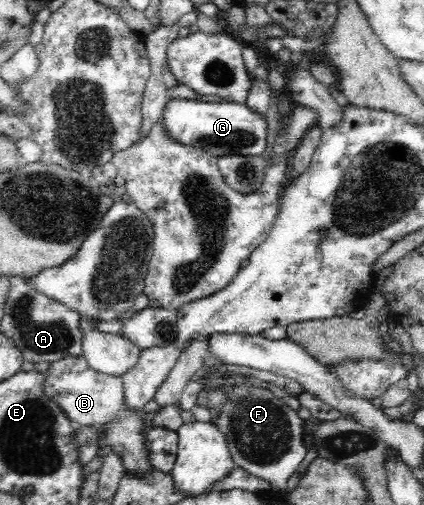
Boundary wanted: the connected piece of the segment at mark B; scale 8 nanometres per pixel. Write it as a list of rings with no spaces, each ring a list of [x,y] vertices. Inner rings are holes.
[[[81,354],[49,363],[43,373],[41,388],[44,395],[55,401],[63,414],[68,417],[72,428],[98,427],[98,431],[105,434],[105,445],[111,447],[110,452],[123,457],[125,471],[139,476],[154,472],[148,463],[147,450],[144,449],[144,440],[149,427],[144,426],[137,413],[132,413],[125,408],[121,377],[95,371]]]

